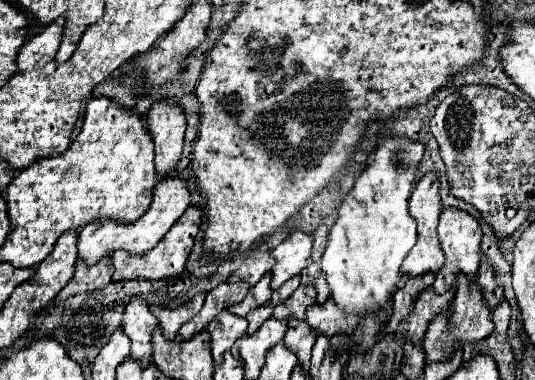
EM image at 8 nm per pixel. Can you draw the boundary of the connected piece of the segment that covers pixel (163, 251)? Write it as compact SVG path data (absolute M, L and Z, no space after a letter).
M189 207L181 219L177 219L177 225L173 225L173 229L169 229L169 233L161 239L159 245L155 245L149 253L143 255L129 255L123 251L115 251L111 255L111 265L115 267L115 275L113 281L127 281L127 279L149 279L149 281L159 281L159 279L175 279L181 275L181 271L185 269L185 261L187 255L193 247L193 239L199 231L201 225L201 211L197 207Z

